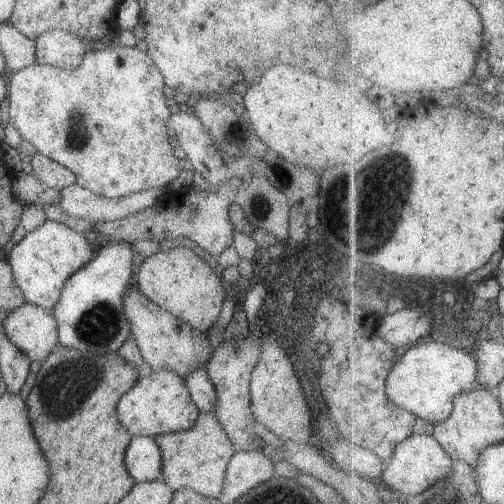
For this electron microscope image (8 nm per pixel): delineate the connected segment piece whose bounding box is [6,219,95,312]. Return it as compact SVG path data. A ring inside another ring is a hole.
M47 219L41 226L26 232L23 238L12 246L6 259L12 270L15 284L20 288L24 300L51 312L59 300L65 281L94 257L91 248L81 233L63 223Z

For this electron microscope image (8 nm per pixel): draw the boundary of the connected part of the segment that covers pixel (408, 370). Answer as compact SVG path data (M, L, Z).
M445 340L422 341L415 348L409 349L396 362L387 380L387 396L403 410L415 413L419 418L429 423L438 424L445 422L454 411L455 396L463 392L471 392L478 381L478 361L472 351L461 346L446 343Z

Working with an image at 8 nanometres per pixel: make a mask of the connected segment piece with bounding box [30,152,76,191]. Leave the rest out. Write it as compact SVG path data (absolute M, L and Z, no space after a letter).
M37 152L30 156L30 165L31 174L49 188L60 191L76 183L75 175L68 168Z

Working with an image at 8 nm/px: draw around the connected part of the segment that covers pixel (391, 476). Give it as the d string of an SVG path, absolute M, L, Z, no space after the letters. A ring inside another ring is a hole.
M414 434L398 444L393 458L387 462L388 467L382 474L381 480L406 499L410 495L424 493L439 481L445 481L450 477L453 472L454 460L433 434Z

